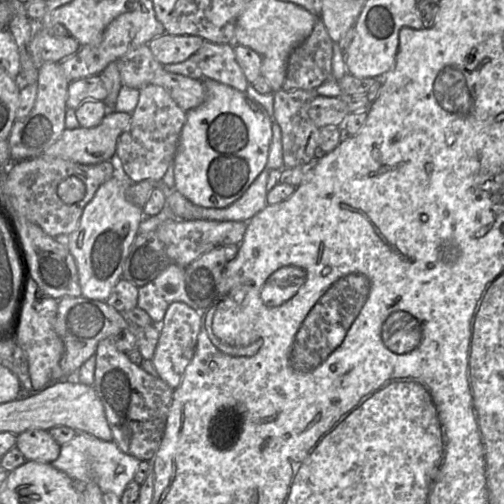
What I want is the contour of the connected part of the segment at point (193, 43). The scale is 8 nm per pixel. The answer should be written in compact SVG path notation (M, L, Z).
M164 33L152 39L148 46L155 59L162 65L181 63L194 55L203 45L198 36Z

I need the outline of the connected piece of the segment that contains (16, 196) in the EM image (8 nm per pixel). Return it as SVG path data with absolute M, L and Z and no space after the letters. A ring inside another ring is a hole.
M47 156L13 162L9 167L4 168L7 173L4 193L14 210L53 238L60 234L70 235L77 229L85 207L98 188L114 176L114 166L111 161L85 165ZM69 177L79 178L84 184L85 191L79 200L67 204L58 196L57 187L60 182Z

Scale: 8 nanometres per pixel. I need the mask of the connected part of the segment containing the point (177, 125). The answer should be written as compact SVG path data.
M147 85L139 89L139 100L131 114L126 130L120 135L116 157L131 182L162 179L174 159L178 139L186 120L184 112L170 97L167 91L158 85Z

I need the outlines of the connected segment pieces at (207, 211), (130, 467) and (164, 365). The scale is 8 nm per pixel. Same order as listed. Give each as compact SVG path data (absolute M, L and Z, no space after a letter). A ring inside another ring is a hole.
M265 168L247 191L234 203L225 208L204 208L197 206L193 209L193 219L213 221L242 221L248 222L267 205L266 185L269 170Z
M77 433L71 441L61 445L59 457L50 464L66 473L79 492L85 490L81 481L95 482L103 493L112 492L121 499L126 486L134 480L140 463L141 460L124 453L115 441L104 441L88 433Z
M173 302L167 308L160 324L160 337L152 363L159 377L173 390L179 387L187 366L190 364L198 342L201 328L201 315L184 302Z

